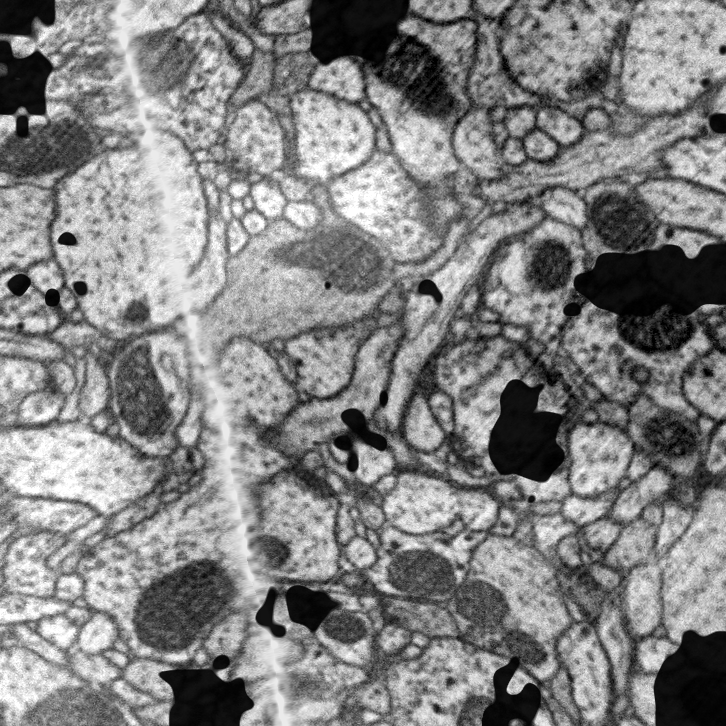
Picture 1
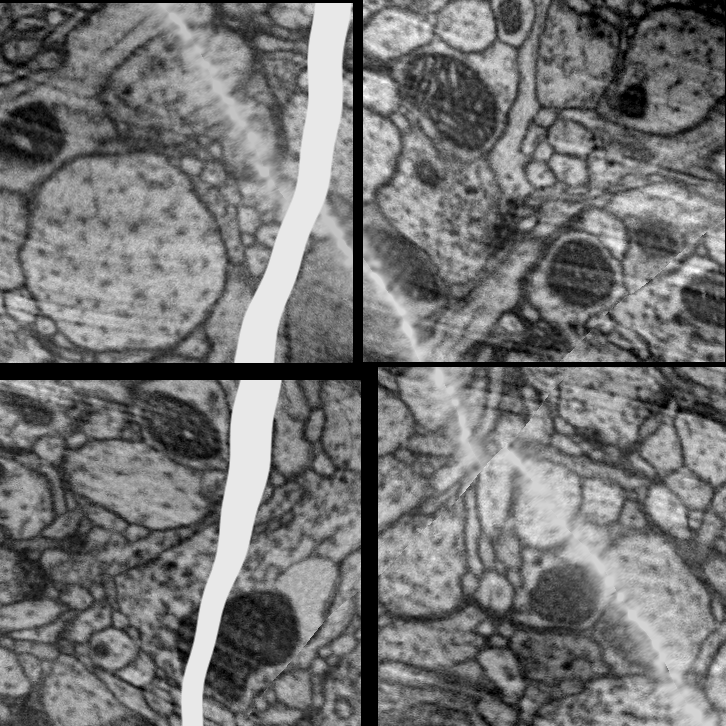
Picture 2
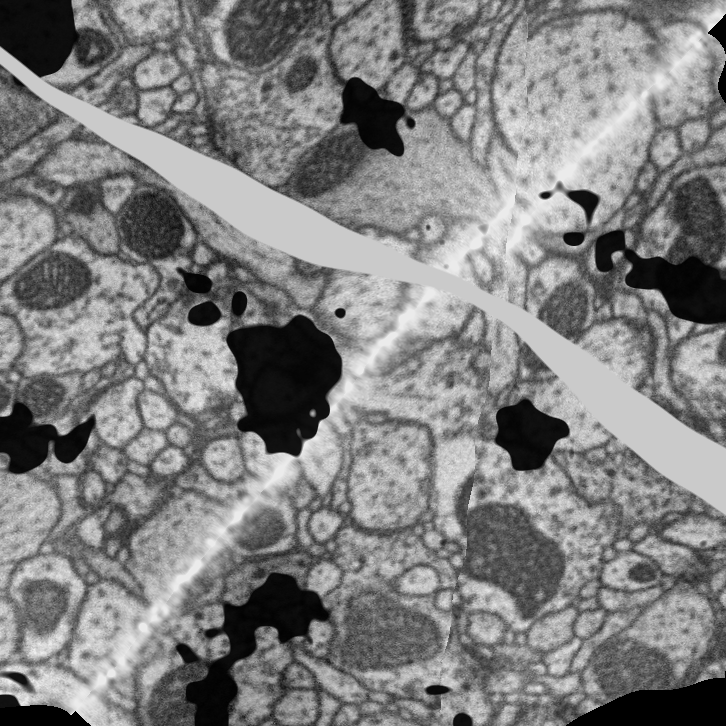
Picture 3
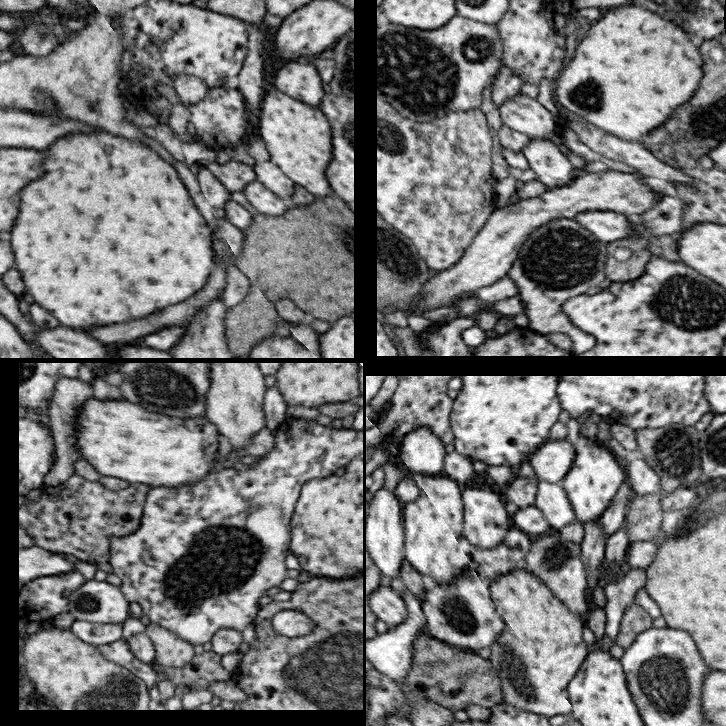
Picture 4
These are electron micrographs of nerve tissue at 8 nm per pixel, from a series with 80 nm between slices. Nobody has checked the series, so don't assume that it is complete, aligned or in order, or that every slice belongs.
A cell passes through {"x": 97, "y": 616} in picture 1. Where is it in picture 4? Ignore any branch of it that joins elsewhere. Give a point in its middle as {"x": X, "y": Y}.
{"x": 93, "y": 634}

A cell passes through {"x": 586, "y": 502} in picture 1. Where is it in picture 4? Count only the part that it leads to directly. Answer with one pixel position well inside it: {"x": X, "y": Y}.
{"x": 552, "y": 501}

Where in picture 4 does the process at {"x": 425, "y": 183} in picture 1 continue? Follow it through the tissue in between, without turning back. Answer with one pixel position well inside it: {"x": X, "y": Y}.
{"x": 421, "y": 73}

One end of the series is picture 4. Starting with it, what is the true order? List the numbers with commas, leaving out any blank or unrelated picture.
4, 3, 2, 1

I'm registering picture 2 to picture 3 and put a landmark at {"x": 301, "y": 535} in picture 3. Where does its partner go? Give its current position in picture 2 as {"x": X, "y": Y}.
{"x": 522, "y": 609}

